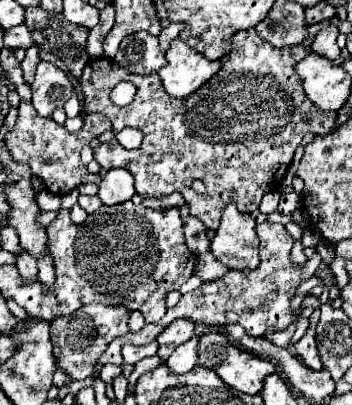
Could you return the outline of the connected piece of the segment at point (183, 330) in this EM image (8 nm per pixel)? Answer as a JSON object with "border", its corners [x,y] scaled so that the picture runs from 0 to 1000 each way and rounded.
{"border":[[[494,793],[494,798],[489,798],[466,822],[455,822],[449,837],[443,837],[449,852],[455,852],[449,881],[455,881],[460,891],[472,891],[506,852],[528,847],[528,842],[545,832],[545,822],[551,822],[551,798],[545,798],[545,793]]]}

